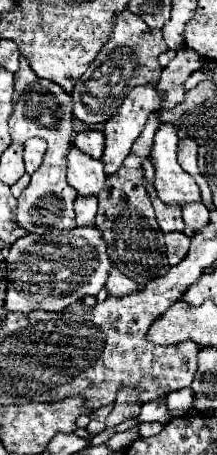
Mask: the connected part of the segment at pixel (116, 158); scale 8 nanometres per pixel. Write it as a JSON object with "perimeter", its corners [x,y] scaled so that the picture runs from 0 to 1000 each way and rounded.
{"perimeter":[[[714,187],[631,191],[594,200],[548,244],[502,266],[475,270],[484,332],[475,332],[465,354],[475,354],[493,389],[539,380],[548,363],[594,341],[613,310],[659,288],[659,275],[687,248],[742,226],[742,218],[751,209],[724,204]]]}

